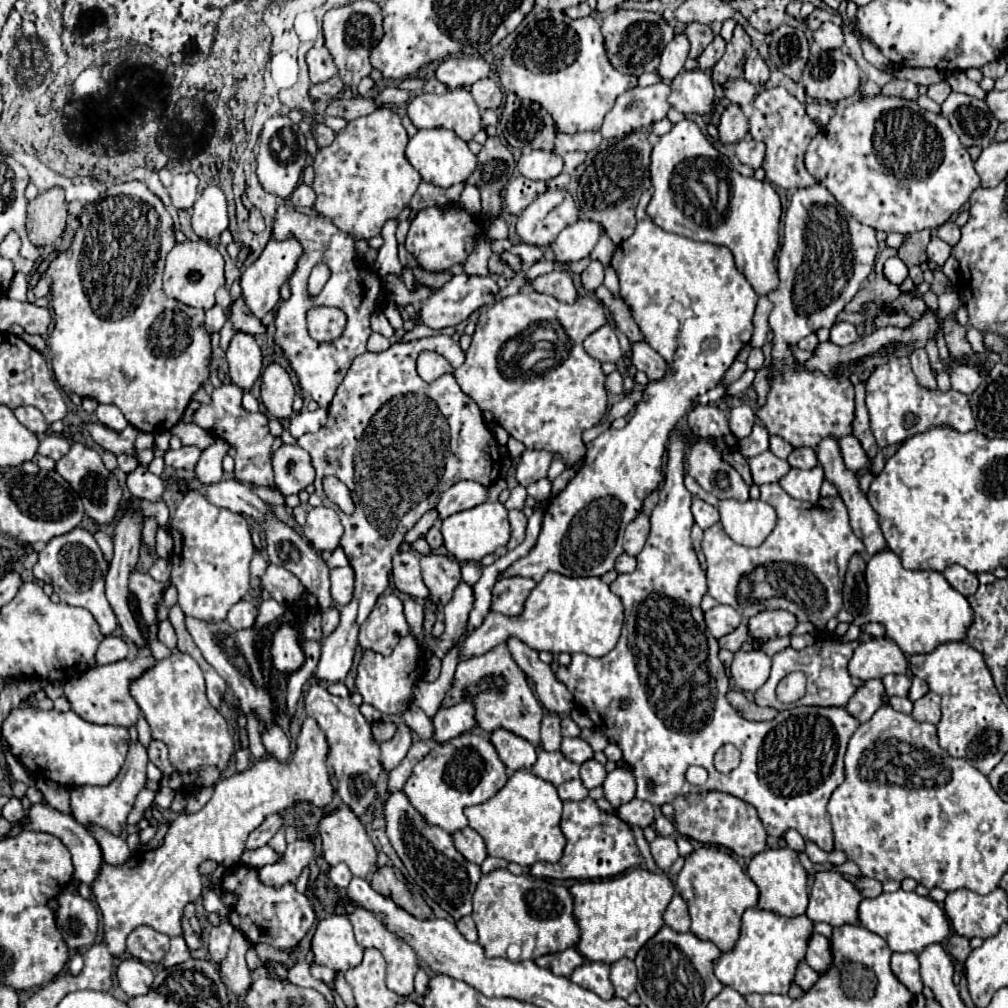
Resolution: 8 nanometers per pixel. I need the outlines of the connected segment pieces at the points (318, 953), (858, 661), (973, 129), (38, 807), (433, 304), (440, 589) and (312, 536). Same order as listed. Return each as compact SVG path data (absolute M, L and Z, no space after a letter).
M330 916L320 920L312 938L314 962L346 972L362 962L362 948L354 940L354 930L348 916Z
M870 638L854 652L848 672L860 680L884 678L886 674L906 674L908 660L890 638Z
M952 92L944 100L940 114L950 120L952 128L956 130L966 148L970 146L986 148L988 144L994 142L994 132L1000 122L994 118L994 114L990 114L984 100Z
M32 804L28 830L48 832L60 838L72 854L74 878L88 886L94 882L98 866L102 864L100 846L72 816L64 816L48 804Z
M464 272L456 274L444 286L434 288L432 294L422 302L422 306L420 306L422 324L426 324L432 330L456 326L456 324L464 322L472 312L480 310L488 302L488 296L490 296L490 304L494 304L496 296L498 296L498 284L492 276L468 276Z
M422 556L422 578L430 590L430 600L434 604L446 604L452 598L454 588L460 582L460 564L448 556Z
M316 506L308 512L304 524L304 536L312 542L316 550L334 550L340 544L342 524L338 512L326 506Z

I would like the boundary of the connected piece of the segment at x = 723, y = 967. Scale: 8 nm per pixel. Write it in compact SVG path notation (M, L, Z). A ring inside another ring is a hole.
M748 908L742 916L742 930L740 940L732 952L722 954L720 960L714 962L716 978L740 992L742 996L748 994L788 994L790 984L794 982L798 964L806 958L810 936L814 934L814 924L808 916L784 918L768 910Z

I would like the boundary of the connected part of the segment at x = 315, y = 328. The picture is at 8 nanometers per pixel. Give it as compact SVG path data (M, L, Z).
M312 306L306 314L308 334L316 342L334 342L342 336L346 326L346 314L332 306Z

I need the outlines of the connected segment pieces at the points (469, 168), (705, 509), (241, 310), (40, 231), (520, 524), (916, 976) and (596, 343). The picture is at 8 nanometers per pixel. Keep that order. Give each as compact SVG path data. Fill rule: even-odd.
M444 128L418 130L416 136L412 136L408 142L406 158L420 172L424 182L430 182L440 188L450 188L454 184L464 182L474 172L476 166L476 156L468 150L468 146L452 130Z
M698 498L692 500L692 516L694 516L694 522L696 522L702 530L710 528L712 524L716 524L716 522L720 520L718 510L716 510L714 506L698 500Z
M236 298L232 302L232 306L228 308L230 312L230 322L232 328L236 332L246 332L246 334L262 334L266 328L260 324L258 318L254 318L254 314L250 314L250 310L246 310L246 304L242 302L242 298Z
M50 188L28 204L28 238L34 246L54 244L66 228L68 204L62 188Z
M510 510L508 516L510 516L510 528L512 528L512 538L510 538L510 542L508 542L508 548L512 550L512 548L516 548L516 546L524 540L524 536L526 536L526 522L528 522L528 518L526 518L524 512L520 512L520 510Z
M892 954L892 972L908 988L910 994L916 996L922 992L920 964L916 954Z
M608 324L598 328L584 340L584 350L600 362L618 362L622 358L622 348L618 344L618 338Z

